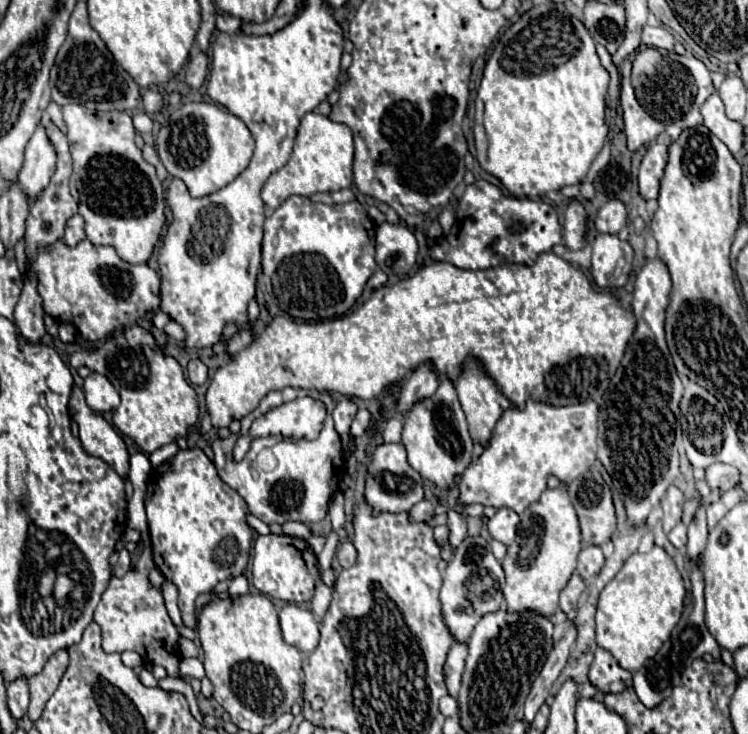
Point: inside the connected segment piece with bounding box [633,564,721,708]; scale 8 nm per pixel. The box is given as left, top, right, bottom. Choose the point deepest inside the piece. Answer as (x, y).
(653, 683)

